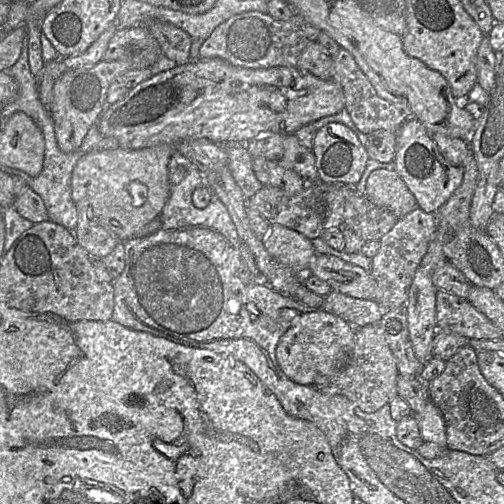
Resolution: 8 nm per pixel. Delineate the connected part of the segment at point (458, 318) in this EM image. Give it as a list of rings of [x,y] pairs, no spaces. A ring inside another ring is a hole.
[[[438,290],[436,293],[436,321],[438,331],[448,331],[475,340],[495,340],[503,334],[485,314],[478,311],[468,299]]]

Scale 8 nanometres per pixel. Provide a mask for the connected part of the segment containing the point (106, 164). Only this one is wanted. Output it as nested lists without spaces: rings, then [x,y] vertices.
[[[161,143],[138,150],[115,148],[96,150],[85,154],[72,173],[72,197],[78,212],[78,222],[73,231],[79,244],[93,259],[107,256],[120,242],[135,236],[145,225],[158,218],[169,197],[169,162],[177,146]]]

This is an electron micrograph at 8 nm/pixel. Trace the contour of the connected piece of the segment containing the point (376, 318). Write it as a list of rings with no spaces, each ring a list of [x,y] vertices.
[[[331,291],[325,297],[321,310],[339,316],[354,328],[369,324],[378,324],[381,318],[389,311],[378,302],[357,299],[345,294]]]

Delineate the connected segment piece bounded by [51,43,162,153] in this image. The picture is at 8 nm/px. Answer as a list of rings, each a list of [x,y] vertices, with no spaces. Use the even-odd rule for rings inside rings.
[[[154,43],[128,59],[102,60],[92,66],[66,70],[55,83],[54,100],[51,104],[51,115],[59,149],[63,153],[70,153],[80,148],[89,129],[96,125],[107,106],[106,96],[110,84],[125,72],[151,67],[160,55],[162,55],[161,48],[158,43]]]

